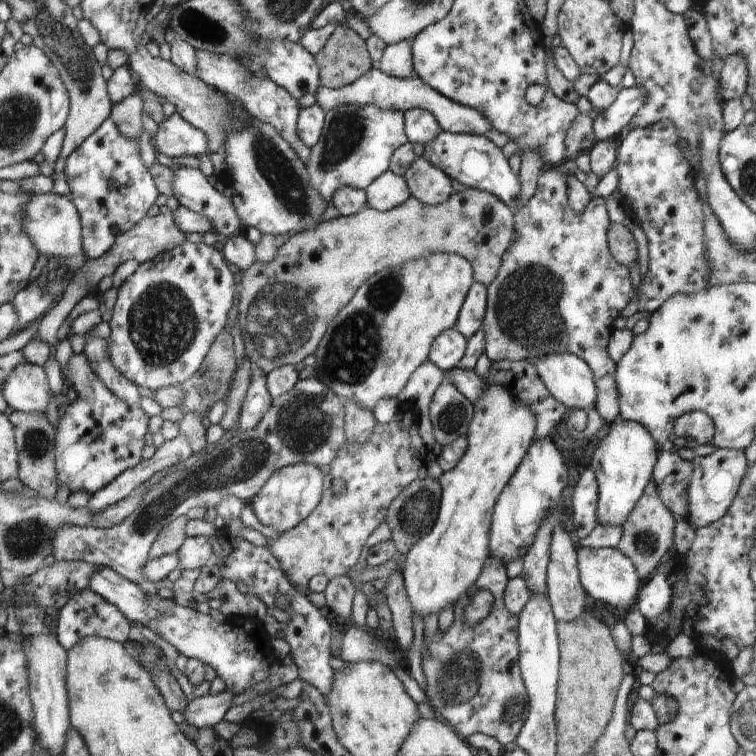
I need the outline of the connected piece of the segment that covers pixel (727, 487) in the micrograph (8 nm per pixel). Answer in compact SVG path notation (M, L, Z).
M718 448L713 454L707 456L696 455L692 466L692 476L686 490L687 514L684 520L696 532L719 521L728 513L732 502L738 496L739 486L744 476L747 476L746 470L750 468L750 464L746 464L744 452Z

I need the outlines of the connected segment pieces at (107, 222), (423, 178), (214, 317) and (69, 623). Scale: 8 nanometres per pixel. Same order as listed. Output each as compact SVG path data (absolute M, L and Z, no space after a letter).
M110 117L67 157L64 174L80 215L82 248L88 259L108 252L116 237L142 221L158 198L153 175L140 160L138 141L124 136Z
M416 157L403 177L408 181L411 196L425 205L443 205L452 196L450 178L428 159Z
M184 241L172 250L156 256L152 262L140 263L137 269L119 286L117 300L109 322L108 356L112 364L132 384L156 391L167 386L182 385L203 366L208 350L218 332L226 328L232 308L234 274L226 266L222 254L205 243Z
M89 588L82 589L68 599L66 604L57 612L55 636L67 649L74 648L84 637L99 636L112 639L114 642L125 644L130 632L130 623L119 607L108 602L103 596L94 594Z

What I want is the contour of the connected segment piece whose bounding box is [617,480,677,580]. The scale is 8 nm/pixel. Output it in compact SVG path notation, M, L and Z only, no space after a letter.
M654 480L648 482L638 504L630 512L628 520L620 527L622 534L617 549L631 558L638 568L639 577L645 580L654 572L654 568L661 564L660 560L670 550L668 546L672 546L672 538L675 538L674 526L677 525L674 524L674 516L672 516L671 509L666 508L662 501L658 484Z

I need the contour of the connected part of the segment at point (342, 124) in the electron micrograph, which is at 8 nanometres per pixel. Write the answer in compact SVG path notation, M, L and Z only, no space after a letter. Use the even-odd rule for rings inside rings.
M340 104L325 112L322 134L310 150L310 160L305 163L308 171L308 182L312 188L323 195L326 202L331 202L343 186L366 190L376 178L387 172L390 158L396 148L410 142L406 133L406 115L399 110L380 110L379 106L358 106L358 104Z

